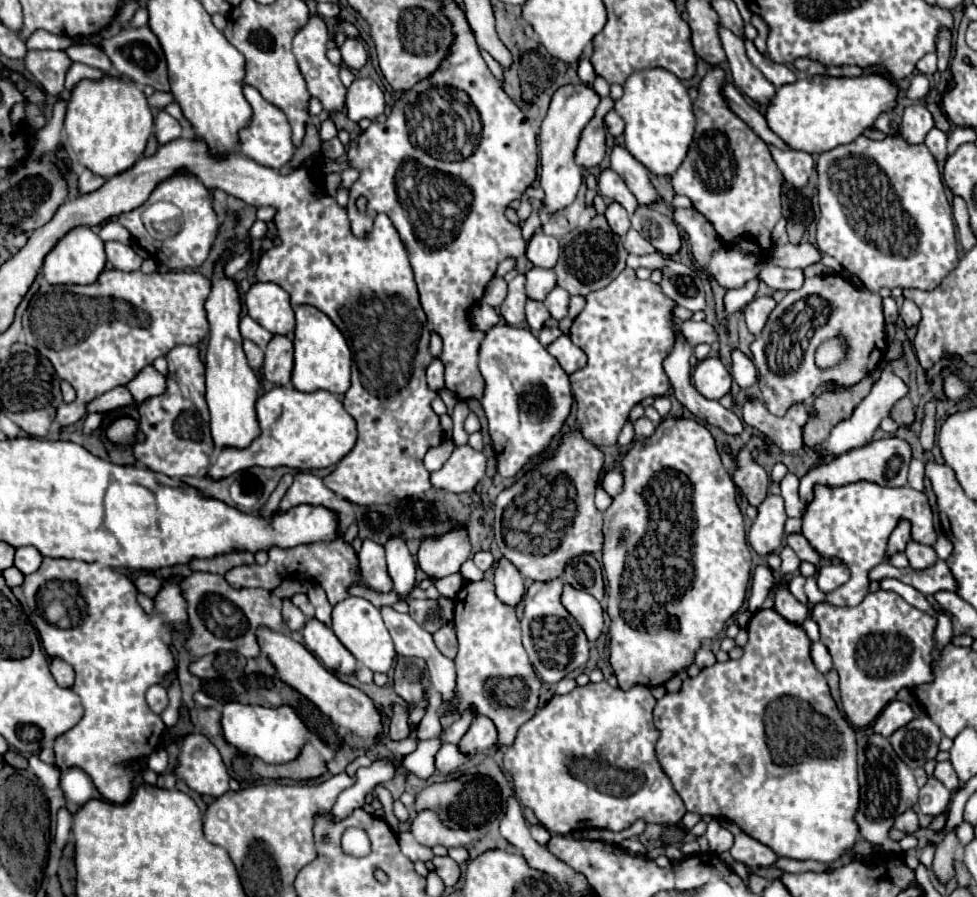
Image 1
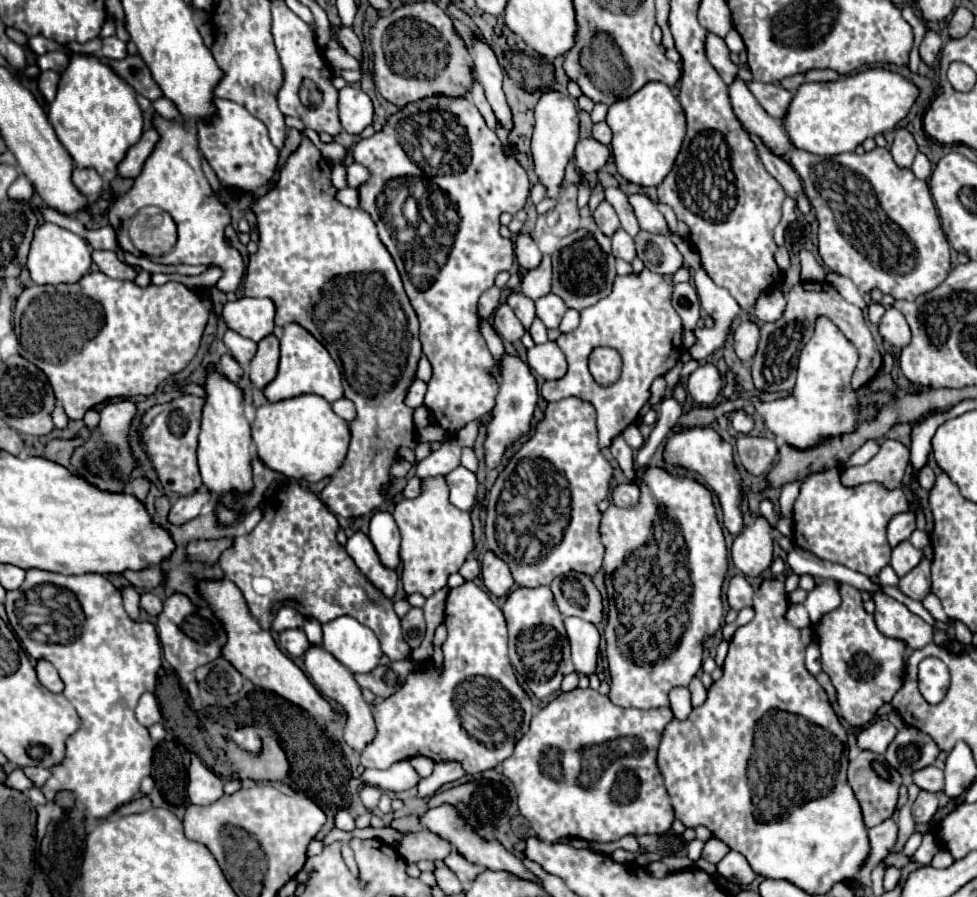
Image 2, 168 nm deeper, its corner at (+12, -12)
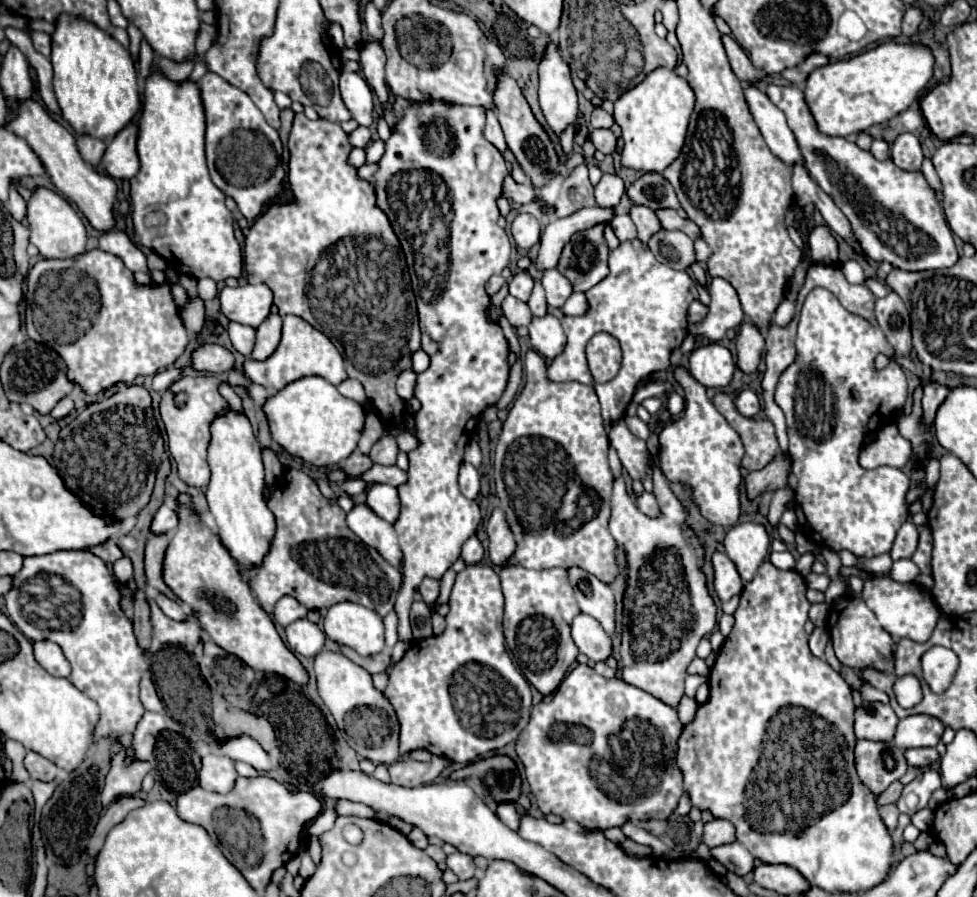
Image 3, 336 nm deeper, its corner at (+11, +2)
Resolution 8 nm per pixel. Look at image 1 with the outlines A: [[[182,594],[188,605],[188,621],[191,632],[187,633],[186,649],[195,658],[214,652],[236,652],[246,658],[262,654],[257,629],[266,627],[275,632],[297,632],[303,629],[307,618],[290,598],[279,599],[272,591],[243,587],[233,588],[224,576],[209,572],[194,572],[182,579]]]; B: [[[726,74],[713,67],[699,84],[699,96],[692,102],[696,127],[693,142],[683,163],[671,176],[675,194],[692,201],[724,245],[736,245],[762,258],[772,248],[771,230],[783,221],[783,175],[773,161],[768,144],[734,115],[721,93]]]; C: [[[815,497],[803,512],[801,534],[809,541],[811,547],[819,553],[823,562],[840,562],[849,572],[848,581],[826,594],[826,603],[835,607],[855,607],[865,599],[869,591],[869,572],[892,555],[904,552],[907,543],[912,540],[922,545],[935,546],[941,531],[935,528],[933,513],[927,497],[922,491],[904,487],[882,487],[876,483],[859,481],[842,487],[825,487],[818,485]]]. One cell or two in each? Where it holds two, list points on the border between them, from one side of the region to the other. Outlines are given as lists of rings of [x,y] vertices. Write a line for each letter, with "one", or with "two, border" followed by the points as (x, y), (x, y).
A: two, border (282, 599), (281, 615), (285, 629)
B: one
C: two, border (910, 539), (909, 524), (905, 519), (902, 519), (890, 533), (886, 542), (886, 560)

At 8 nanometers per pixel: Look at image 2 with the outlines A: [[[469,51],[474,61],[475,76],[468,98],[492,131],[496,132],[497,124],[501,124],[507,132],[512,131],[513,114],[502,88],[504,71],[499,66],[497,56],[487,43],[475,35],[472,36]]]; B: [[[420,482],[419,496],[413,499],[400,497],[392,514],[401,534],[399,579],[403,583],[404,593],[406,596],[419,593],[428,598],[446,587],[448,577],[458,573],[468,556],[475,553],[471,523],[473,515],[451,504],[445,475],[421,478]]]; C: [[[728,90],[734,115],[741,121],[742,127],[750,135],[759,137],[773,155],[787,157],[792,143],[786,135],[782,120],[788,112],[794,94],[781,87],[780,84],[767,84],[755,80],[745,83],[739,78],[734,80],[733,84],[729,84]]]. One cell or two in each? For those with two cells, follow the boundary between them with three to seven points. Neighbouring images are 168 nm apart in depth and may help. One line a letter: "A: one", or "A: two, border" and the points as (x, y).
A: two, border (476, 75), (476, 79), (482, 86), (484, 96), (498, 123)
B: one
C: two, border (746, 83), (746, 86), (760, 106), (770, 116), (781, 122)

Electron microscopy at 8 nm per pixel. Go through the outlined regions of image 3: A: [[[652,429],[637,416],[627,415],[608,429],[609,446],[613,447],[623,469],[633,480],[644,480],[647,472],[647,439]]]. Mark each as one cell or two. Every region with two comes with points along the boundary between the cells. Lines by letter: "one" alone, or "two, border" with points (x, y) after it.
A: two, border (624, 420), (626, 427), (631, 432), (646, 441)

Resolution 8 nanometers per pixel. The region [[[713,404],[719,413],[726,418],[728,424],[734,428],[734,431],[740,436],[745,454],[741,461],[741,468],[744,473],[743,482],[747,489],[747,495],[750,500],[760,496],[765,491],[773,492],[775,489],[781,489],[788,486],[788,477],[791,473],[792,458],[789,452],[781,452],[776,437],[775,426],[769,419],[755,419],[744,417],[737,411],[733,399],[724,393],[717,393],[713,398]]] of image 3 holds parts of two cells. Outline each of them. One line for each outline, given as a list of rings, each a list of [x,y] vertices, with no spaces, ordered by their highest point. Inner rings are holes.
[[[717,393],[713,404],[719,413],[726,418],[728,424],[740,436],[745,454],[741,468],[746,471],[763,469],[779,452],[775,426],[769,419],[744,417],[737,411],[733,399],[724,393]]]
[[[777,452],[763,469],[744,473],[743,482],[750,500],[760,496],[765,491],[773,492],[788,486],[788,477],[791,473],[792,458],[789,452]]]

